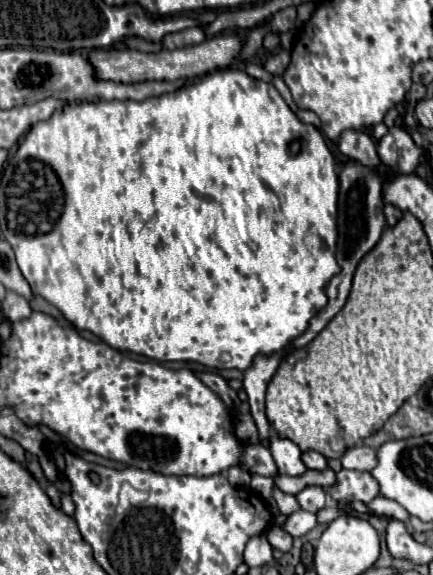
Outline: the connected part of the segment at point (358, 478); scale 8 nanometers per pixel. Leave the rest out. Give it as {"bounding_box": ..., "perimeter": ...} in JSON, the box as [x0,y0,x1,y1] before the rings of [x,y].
{"bounding_box":[328,469,378,503],"perimeter":[[[342,469],[338,473],[338,483],[328,487],[328,495],[336,501],[362,501],[368,503],[378,497],[378,483],[366,471],[348,471]]]}

